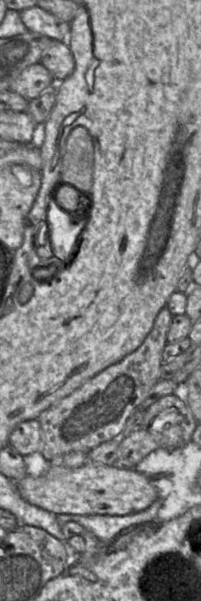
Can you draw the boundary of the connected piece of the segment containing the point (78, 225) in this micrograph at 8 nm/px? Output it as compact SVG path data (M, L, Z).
M73 213L73 224L49 224L53 256L61 261L61 266L68 263L80 245L81 234L85 229L90 214Z

